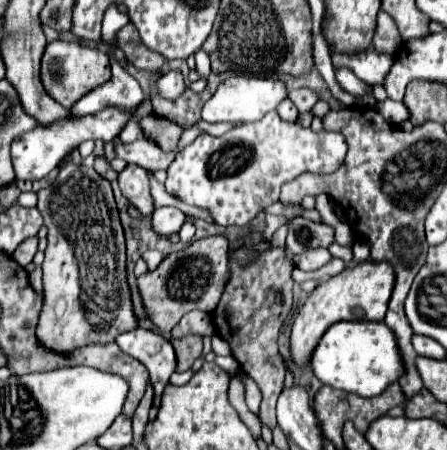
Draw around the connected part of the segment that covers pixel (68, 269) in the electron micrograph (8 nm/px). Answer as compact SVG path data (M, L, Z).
M66 165L50 187L38 191L36 207L44 217L44 225L48 227L48 247L42 263L44 307L36 329L38 343L42 343L42 347L46 347L48 351L70 355L74 349L80 349L90 343L108 345L116 341L120 333L136 329L130 291L126 283L124 231L118 219L118 209L114 203L110 181L84 165Z

